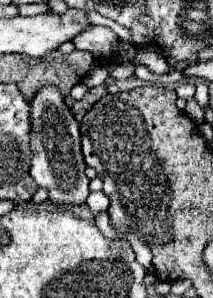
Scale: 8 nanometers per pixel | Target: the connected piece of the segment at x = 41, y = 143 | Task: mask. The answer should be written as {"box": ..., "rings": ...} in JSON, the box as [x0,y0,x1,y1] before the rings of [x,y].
{"box":[30,84,88,204],"rings":[[[52,84],[40,88],[32,100],[30,100],[30,176],[36,180],[38,186],[48,188],[50,192],[50,200],[56,204],[84,204],[86,196],[88,196],[88,178],[84,176],[84,158],[82,158],[82,150],[80,150],[80,124],[74,118],[72,110],[66,106],[64,96],[60,94],[60,90]]]}

